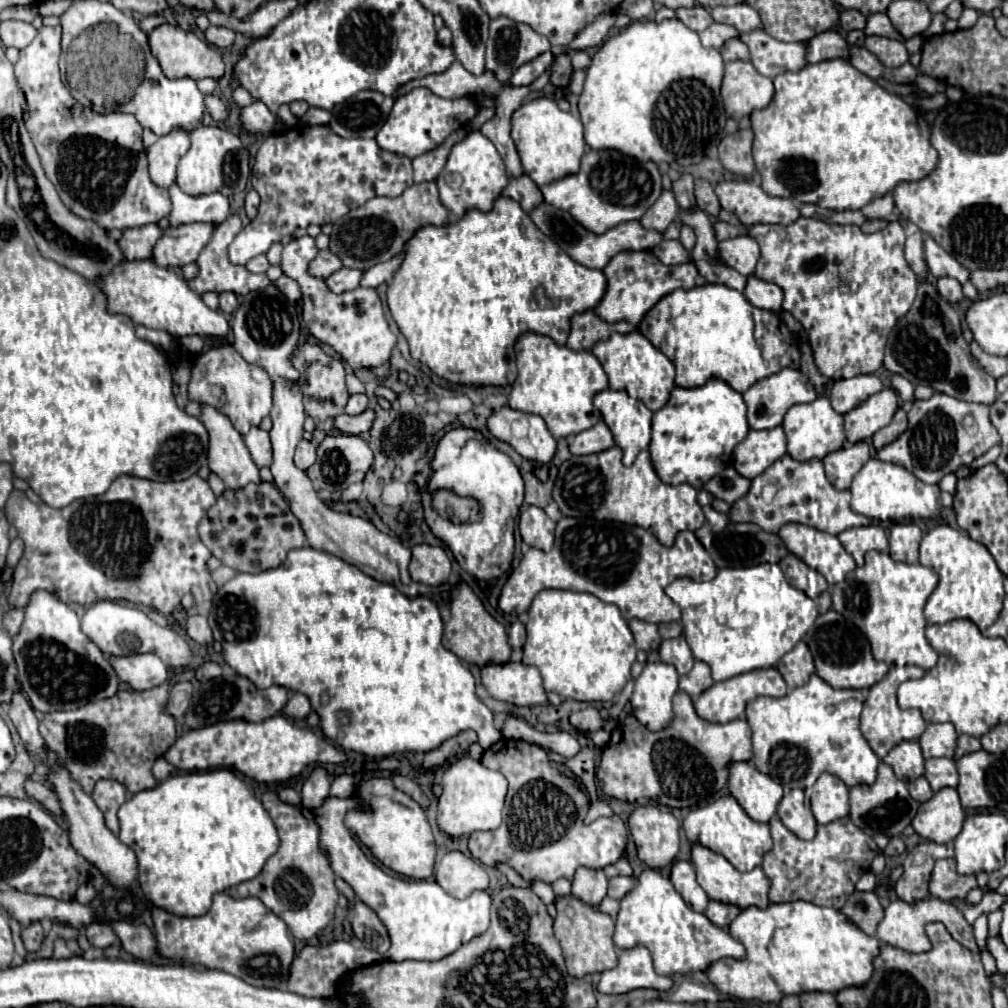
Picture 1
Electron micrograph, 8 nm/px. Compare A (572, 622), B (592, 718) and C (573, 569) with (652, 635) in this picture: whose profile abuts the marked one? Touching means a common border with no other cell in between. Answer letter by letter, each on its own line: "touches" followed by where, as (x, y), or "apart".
A: touches (632, 636)
B: apart
C: touches (643, 620)

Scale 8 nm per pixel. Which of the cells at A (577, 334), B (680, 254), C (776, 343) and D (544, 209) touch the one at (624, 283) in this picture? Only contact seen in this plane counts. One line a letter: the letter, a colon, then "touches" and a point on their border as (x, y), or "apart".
A: touches (612, 322)
B: touches (666, 263)
C: touches (661, 298)
D: touches (625, 250)

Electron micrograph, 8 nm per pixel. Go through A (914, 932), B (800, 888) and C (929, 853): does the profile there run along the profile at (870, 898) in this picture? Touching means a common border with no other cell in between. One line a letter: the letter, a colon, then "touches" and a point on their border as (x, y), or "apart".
A: touches (880, 921)
B: touches (847, 900)
C: apart

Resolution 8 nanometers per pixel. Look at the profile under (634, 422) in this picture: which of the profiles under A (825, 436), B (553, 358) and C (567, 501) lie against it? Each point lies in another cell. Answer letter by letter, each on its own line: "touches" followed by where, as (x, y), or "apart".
A: apart
B: touches (593, 402)
C: touches (622, 455)

